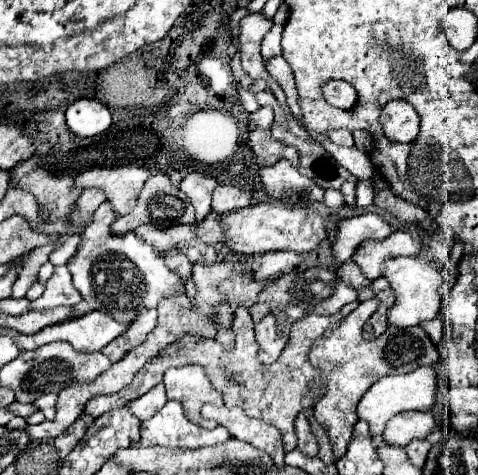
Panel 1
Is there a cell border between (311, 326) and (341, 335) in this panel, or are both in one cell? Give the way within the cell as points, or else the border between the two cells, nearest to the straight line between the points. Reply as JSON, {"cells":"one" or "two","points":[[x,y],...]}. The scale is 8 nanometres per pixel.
{"cells":"two","points":[[323,371],[320,367],[311,365],[309,359],[310,350],[325,333],[332,331],[337,325],[343,323],[359,306],[359,301]]}

